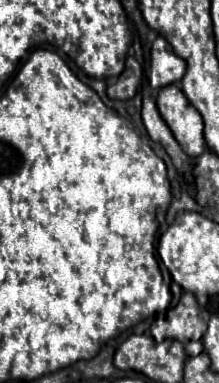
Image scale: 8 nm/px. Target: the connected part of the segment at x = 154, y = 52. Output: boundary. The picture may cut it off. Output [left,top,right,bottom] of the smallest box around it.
[148,36,186,90]

